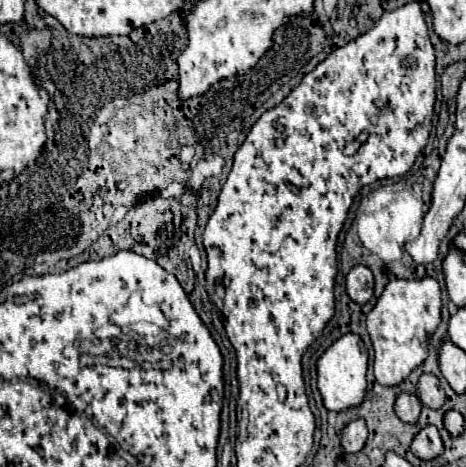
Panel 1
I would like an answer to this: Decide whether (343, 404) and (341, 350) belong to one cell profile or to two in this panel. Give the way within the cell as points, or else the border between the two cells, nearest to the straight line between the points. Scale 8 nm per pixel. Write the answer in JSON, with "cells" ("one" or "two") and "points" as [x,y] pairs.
{"cells":"one","points":[[343,377]]}

